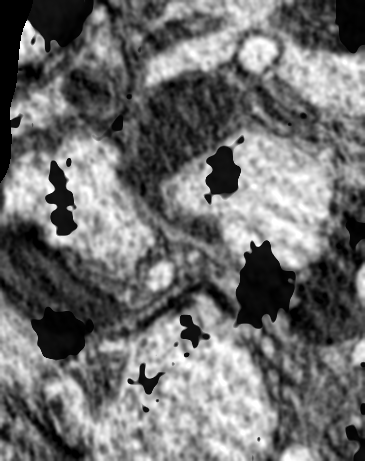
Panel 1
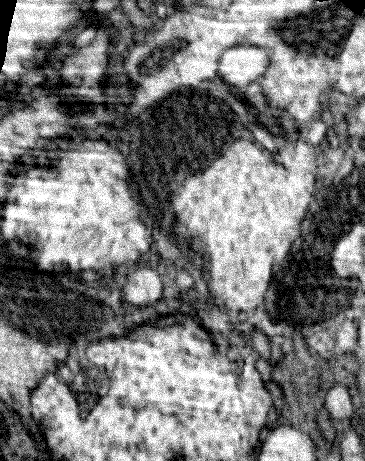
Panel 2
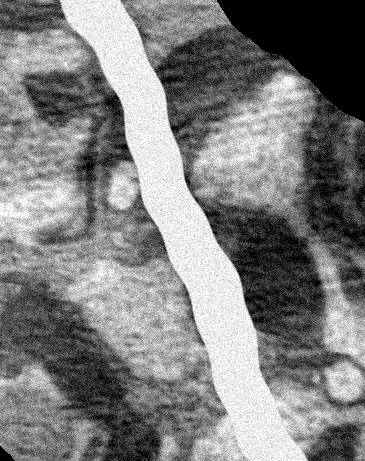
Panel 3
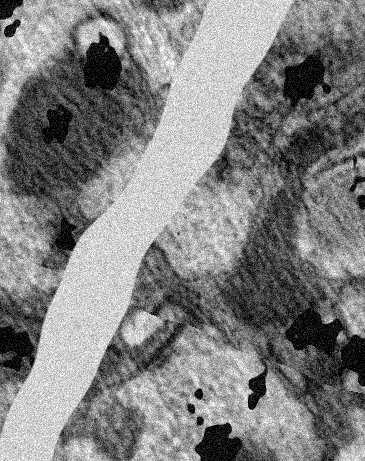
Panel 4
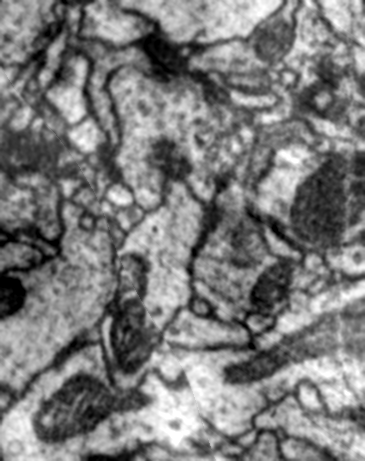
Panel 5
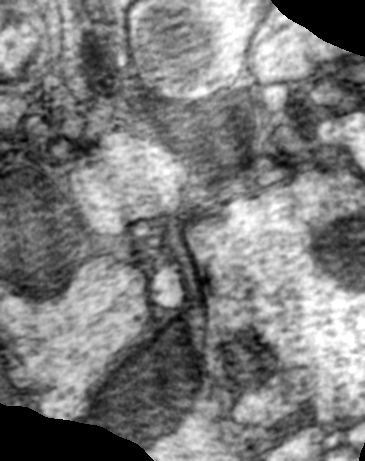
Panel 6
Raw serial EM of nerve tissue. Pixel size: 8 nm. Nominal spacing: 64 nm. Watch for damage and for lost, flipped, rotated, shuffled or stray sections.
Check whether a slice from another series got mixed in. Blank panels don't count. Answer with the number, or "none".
5

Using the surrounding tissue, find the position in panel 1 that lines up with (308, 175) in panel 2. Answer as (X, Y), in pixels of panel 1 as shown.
(324, 190)

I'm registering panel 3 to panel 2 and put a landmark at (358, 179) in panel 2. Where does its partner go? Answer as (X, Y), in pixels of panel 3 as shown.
(117, 420)

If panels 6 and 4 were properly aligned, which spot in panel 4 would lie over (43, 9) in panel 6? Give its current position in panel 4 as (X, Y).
(339, 83)

